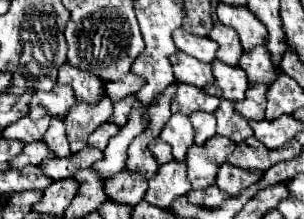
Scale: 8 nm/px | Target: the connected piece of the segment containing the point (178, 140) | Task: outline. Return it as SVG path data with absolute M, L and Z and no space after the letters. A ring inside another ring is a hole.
M173 114L161 130L159 138L171 144L175 160L185 160L185 152L189 150L189 146L193 146L193 126L189 122L189 116Z

